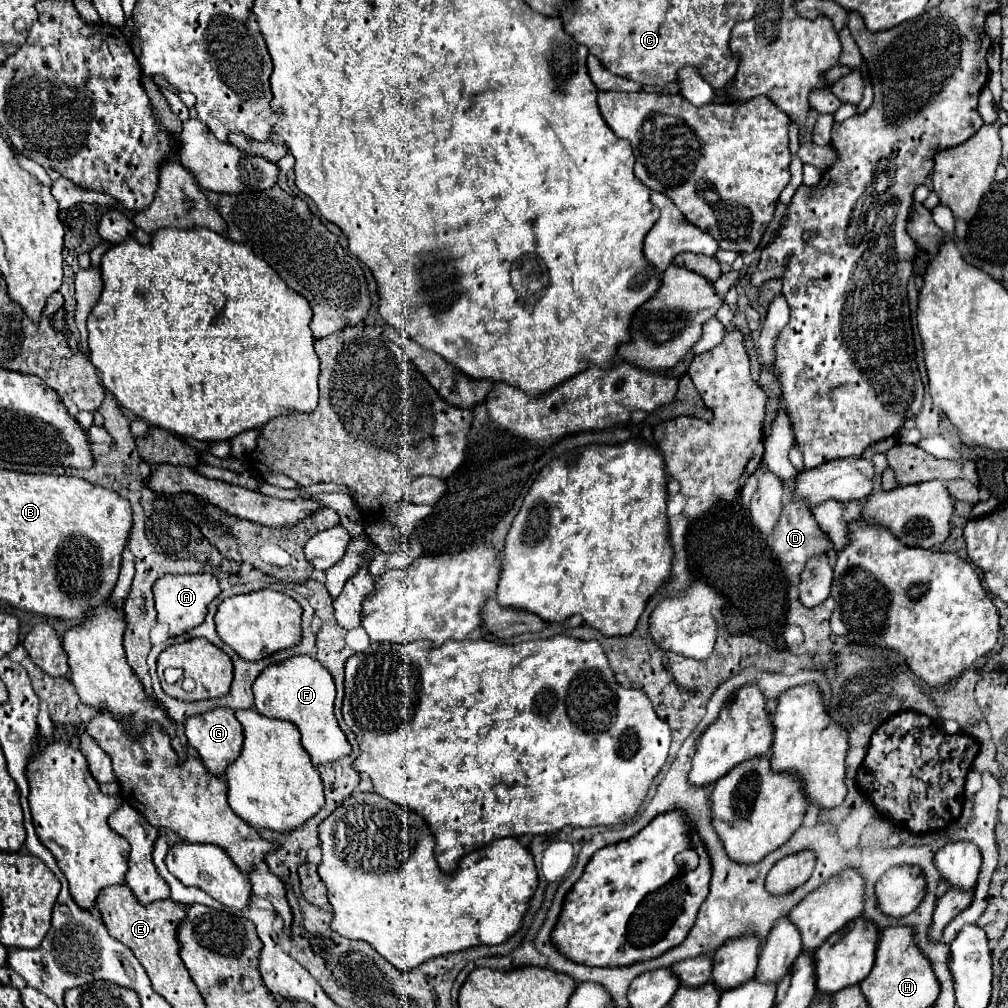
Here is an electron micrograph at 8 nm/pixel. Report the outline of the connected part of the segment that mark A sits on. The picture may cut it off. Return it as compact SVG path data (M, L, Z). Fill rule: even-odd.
M167 574L153 584L157 620L169 626L169 634L177 636L205 620L207 604L219 594L219 580L213 574Z

